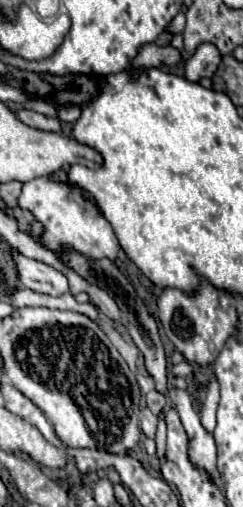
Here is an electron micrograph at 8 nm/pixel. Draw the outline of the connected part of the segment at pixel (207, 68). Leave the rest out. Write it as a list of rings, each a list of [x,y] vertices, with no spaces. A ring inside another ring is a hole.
[[[200,44],[200,48],[194,52],[194,56],[186,62],[186,78],[192,82],[198,82],[200,78],[210,78],[218,64],[220,64],[222,56],[218,52],[218,48],[214,44]]]

